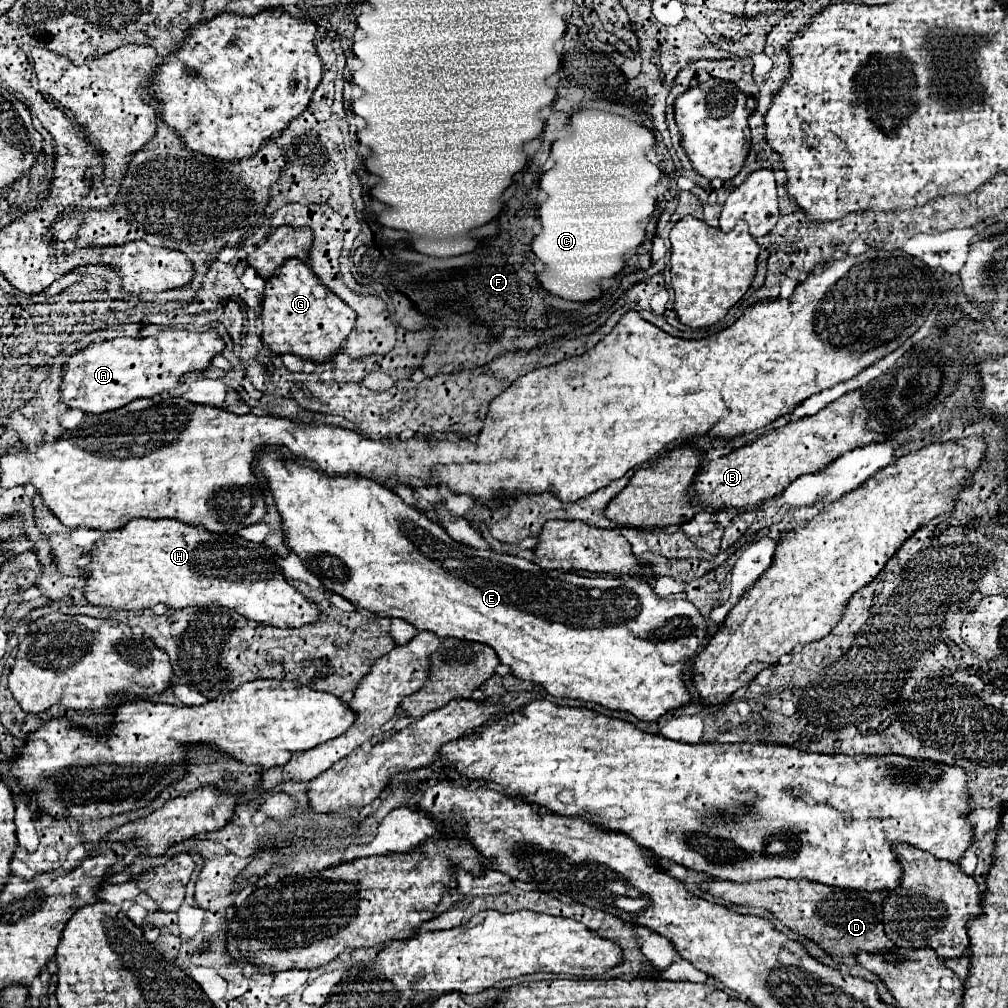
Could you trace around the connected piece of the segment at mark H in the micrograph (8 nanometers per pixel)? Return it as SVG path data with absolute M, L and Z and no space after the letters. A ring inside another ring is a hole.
M136 518L126 522L126 526L108 532L106 538L98 540L88 552L90 562L84 566L84 598L92 606L108 606L114 610L144 610L156 604L166 604L168 608L186 606L226 606L236 610L248 620L270 624L276 628L298 628L318 620L318 606L314 606L306 596L302 596L294 586L282 578L282 570L272 558L264 558L266 546L248 542L240 536L210 534L200 526L186 526L174 520L148 520Z

